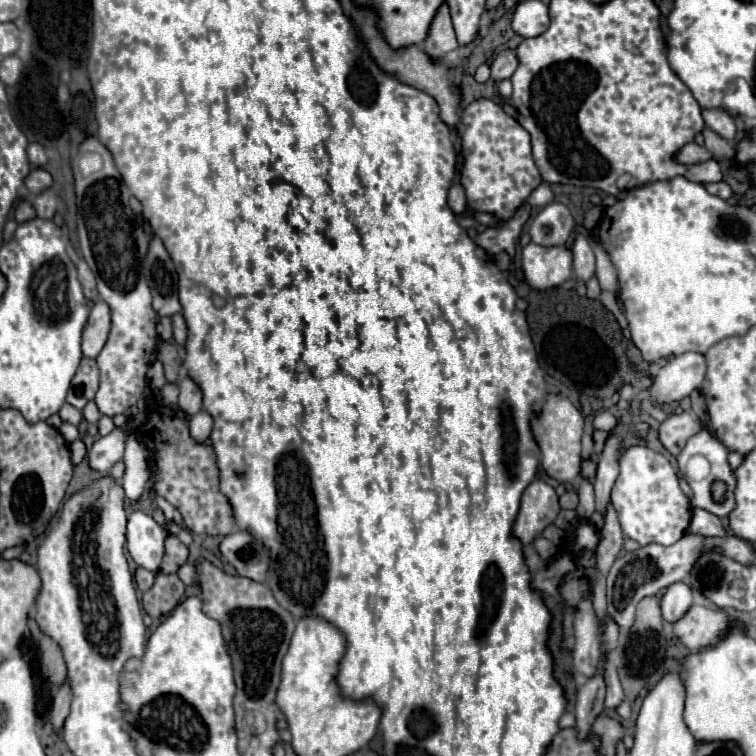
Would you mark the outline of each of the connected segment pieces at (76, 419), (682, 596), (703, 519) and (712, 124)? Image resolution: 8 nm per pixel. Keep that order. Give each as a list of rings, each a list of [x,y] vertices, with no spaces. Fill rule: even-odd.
[[[68,403],[62,405],[62,409],[58,411],[58,415],[60,415],[62,421],[72,423],[72,425],[78,425],[78,423],[82,421],[82,411],[78,411],[76,407],[72,407],[72,405],[68,405]]]
[[[672,583],[662,597],[662,617],[666,623],[676,623],[692,605],[692,589],[686,583]]]
[[[694,509],[688,533],[700,535],[700,537],[714,537],[714,539],[728,535],[728,531],[724,529],[722,521],[716,519],[716,515],[712,515],[708,511],[700,511],[700,509]]]
[[[702,109],[702,117],[704,117],[706,127],[716,131],[726,141],[734,141],[736,125],[734,125],[734,117],[728,111],[724,111],[724,109]]]

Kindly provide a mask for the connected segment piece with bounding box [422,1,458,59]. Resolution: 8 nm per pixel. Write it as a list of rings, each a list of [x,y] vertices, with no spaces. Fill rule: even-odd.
[[[444,1],[444,3],[438,7],[438,11],[436,11],[432,23],[430,23],[428,37],[424,39],[422,49],[424,49],[432,59],[444,59],[444,55],[446,55],[448,51],[452,51],[456,45],[458,45],[458,41],[456,41],[456,33],[454,33],[454,27],[452,27],[448,3]]]

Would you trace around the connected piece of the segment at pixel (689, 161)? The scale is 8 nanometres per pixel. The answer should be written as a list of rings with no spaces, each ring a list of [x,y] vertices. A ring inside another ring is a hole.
[[[688,143],[680,149],[680,153],[676,155],[676,159],[684,165],[694,165],[694,163],[704,163],[708,159],[716,159],[706,147],[696,145],[696,143]]]

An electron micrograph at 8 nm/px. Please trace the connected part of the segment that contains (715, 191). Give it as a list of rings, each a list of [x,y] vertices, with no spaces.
[[[720,181],[720,183],[710,183],[710,185],[706,185],[706,189],[708,189],[712,195],[718,195],[720,199],[730,199],[730,197],[732,197],[732,189],[730,189],[730,185],[724,183],[724,181]]]

